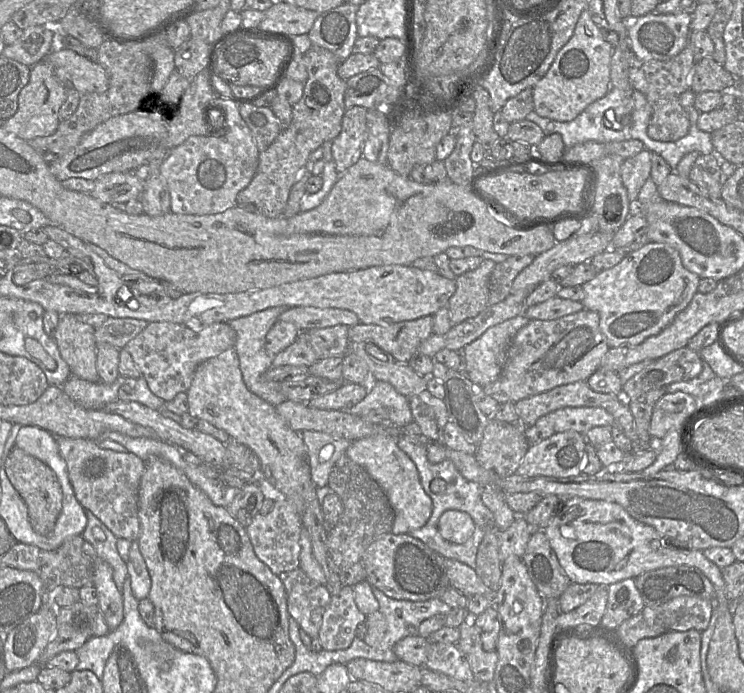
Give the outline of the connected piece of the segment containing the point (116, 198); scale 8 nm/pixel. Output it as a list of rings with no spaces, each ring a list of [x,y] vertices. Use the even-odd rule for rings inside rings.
[[[109,173],[94,181],[90,195],[103,203],[127,203],[140,200],[143,190],[144,182],[135,173]]]

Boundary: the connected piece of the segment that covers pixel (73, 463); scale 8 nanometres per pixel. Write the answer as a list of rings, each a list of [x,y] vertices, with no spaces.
[[[57,437],[57,442],[75,496],[82,507],[90,510],[117,538],[138,540],[138,491],[145,462],[129,451],[103,449],[97,441],[90,439]]]

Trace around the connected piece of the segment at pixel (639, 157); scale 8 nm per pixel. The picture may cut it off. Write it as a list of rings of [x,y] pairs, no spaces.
[[[644,148],[637,155],[627,158],[621,166],[621,178],[629,201],[637,200],[640,190],[651,176],[651,152]]]

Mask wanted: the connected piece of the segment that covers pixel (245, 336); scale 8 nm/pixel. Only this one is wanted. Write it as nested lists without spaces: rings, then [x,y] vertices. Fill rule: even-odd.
[[[272,307],[228,322],[236,332],[234,348],[239,358],[239,368],[246,387],[253,394],[274,407],[286,401],[286,397],[280,390],[280,382],[268,381],[264,378],[264,374],[272,366],[273,360],[273,357],[266,352],[265,338],[268,331],[278,321],[280,314],[285,309],[283,307]]]

